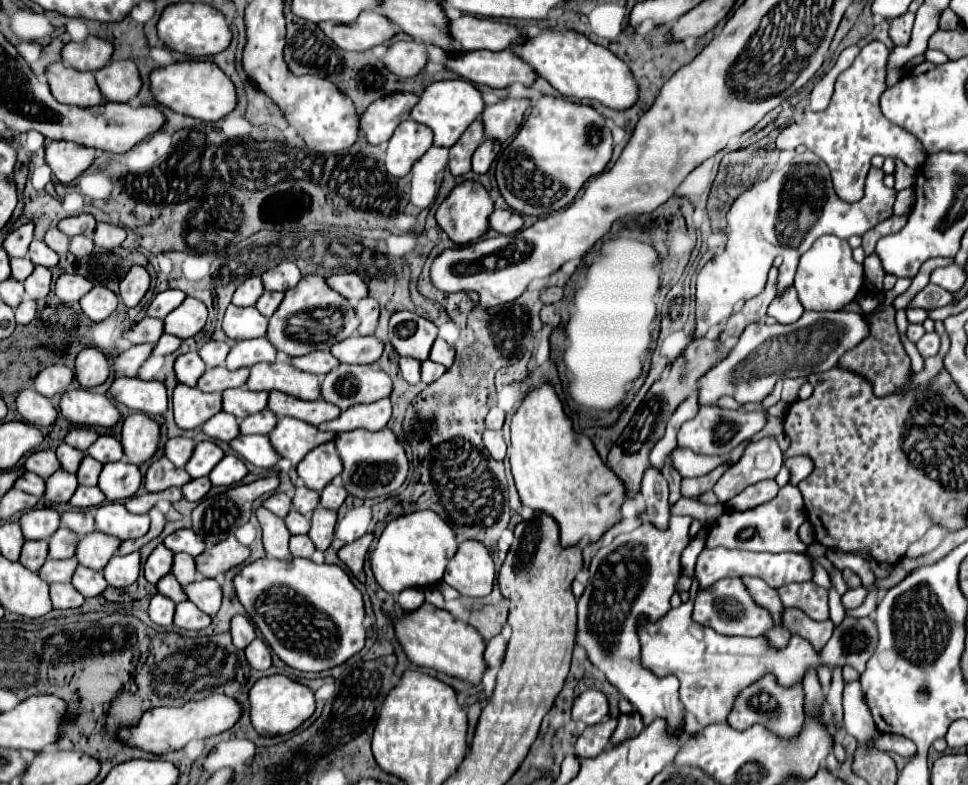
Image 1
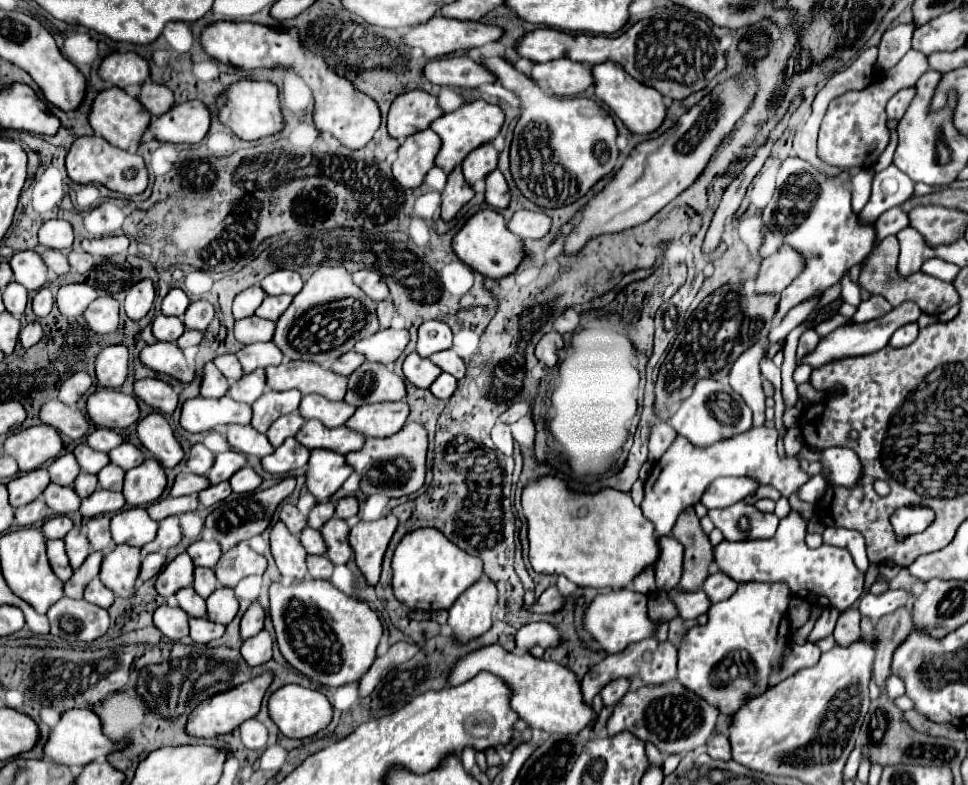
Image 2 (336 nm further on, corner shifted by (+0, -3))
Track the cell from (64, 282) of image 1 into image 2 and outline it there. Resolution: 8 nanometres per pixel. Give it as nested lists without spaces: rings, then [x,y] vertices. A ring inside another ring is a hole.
[[[68,284],[58,290],[56,304],[60,314],[64,316],[80,316],[96,298],[96,290],[88,284]]]

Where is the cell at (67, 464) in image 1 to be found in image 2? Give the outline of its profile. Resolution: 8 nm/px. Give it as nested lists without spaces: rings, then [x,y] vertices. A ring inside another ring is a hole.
[[[78,444],[74,448],[74,454],[76,454],[76,460],[80,462],[82,472],[88,472],[88,474],[98,474],[104,466],[110,464],[110,458],[106,452],[96,452],[88,444]]]

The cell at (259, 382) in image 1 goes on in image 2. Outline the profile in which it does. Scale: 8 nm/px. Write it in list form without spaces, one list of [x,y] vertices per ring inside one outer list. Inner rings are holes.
[[[286,360],[278,366],[266,368],[268,388],[270,390],[300,390],[306,394],[320,394],[328,400],[342,400],[346,394],[348,378],[334,374],[318,366],[316,362],[304,360]]]

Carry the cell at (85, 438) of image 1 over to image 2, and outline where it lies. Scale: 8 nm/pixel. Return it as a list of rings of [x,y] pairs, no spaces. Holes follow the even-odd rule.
[[[98,428],[98,430],[94,430],[92,434],[88,434],[86,442],[88,442],[88,446],[92,446],[94,450],[110,452],[112,448],[120,446],[120,444],[124,442],[124,438],[122,438],[118,432],[110,430],[110,428]]]

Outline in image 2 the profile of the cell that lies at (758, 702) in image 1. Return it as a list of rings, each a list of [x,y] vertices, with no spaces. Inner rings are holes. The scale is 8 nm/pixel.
[[[784,582],[740,584],[732,598],[716,602],[710,608],[708,624],[686,630],[678,648],[678,680],[688,690],[714,704],[722,714],[734,714],[750,698],[760,696],[766,690],[772,664],[782,656],[782,650],[790,640],[790,596],[792,592]]]

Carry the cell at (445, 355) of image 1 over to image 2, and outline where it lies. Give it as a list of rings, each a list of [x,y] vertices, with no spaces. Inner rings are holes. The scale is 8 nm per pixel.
[[[444,350],[444,352],[436,352],[430,356],[430,360],[440,366],[444,372],[456,376],[458,380],[464,378],[464,360],[454,352],[454,350]]]

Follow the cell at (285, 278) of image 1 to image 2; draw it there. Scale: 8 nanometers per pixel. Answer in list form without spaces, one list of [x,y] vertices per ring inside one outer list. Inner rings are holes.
[[[280,268],[262,280],[262,290],[270,296],[278,294],[292,294],[296,296],[302,290],[304,282],[298,272],[288,268]]]

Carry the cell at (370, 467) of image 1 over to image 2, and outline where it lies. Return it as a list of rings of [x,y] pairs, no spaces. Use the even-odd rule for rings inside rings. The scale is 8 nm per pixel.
[[[408,422],[398,434],[388,438],[366,438],[366,444],[346,456],[348,464],[362,478],[360,488],[364,494],[388,494],[390,498],[400,498],[414,494],[424,486],[426,478],[426,452],[428,452],[428,432],[420,424]]]

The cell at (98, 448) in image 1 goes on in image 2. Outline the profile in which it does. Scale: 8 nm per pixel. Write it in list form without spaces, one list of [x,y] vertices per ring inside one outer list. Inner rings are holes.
[[[124,442],[118,448],[110,450],[110,462],[120,466],[122,470],[130,470],[130,468],[136,468],[136,466],[140,466],[144,462],[144,454],[134,444]]]

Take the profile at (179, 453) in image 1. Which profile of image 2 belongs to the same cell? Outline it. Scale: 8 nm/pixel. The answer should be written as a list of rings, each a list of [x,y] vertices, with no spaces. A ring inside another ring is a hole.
[[[194,444],[192,450],[190,450],[190,456],[188,456],[188,464],[186,468],[192,472],[192,474],[208,474],[208,470],[212,468],[214,464],[214,454],[204,446],[204,444]]]

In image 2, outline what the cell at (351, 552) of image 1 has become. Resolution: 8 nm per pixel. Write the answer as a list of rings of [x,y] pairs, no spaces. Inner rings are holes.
[[[388,514],[374,522],[360,520],[350,530],[350,546],[354,550],[356,564],[360,572],[366,576],[366,582],[370,586],[376,586],[380,580],[384,552],[396,528],[398,528],[398,518],[394,514]]]

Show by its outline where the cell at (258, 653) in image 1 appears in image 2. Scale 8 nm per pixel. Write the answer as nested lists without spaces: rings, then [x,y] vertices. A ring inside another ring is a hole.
[[[266,630],[260,634],[248,638],[242,644],[242,658],[248,662],[248,666],[262,666],[272,658],[272,638]]]

